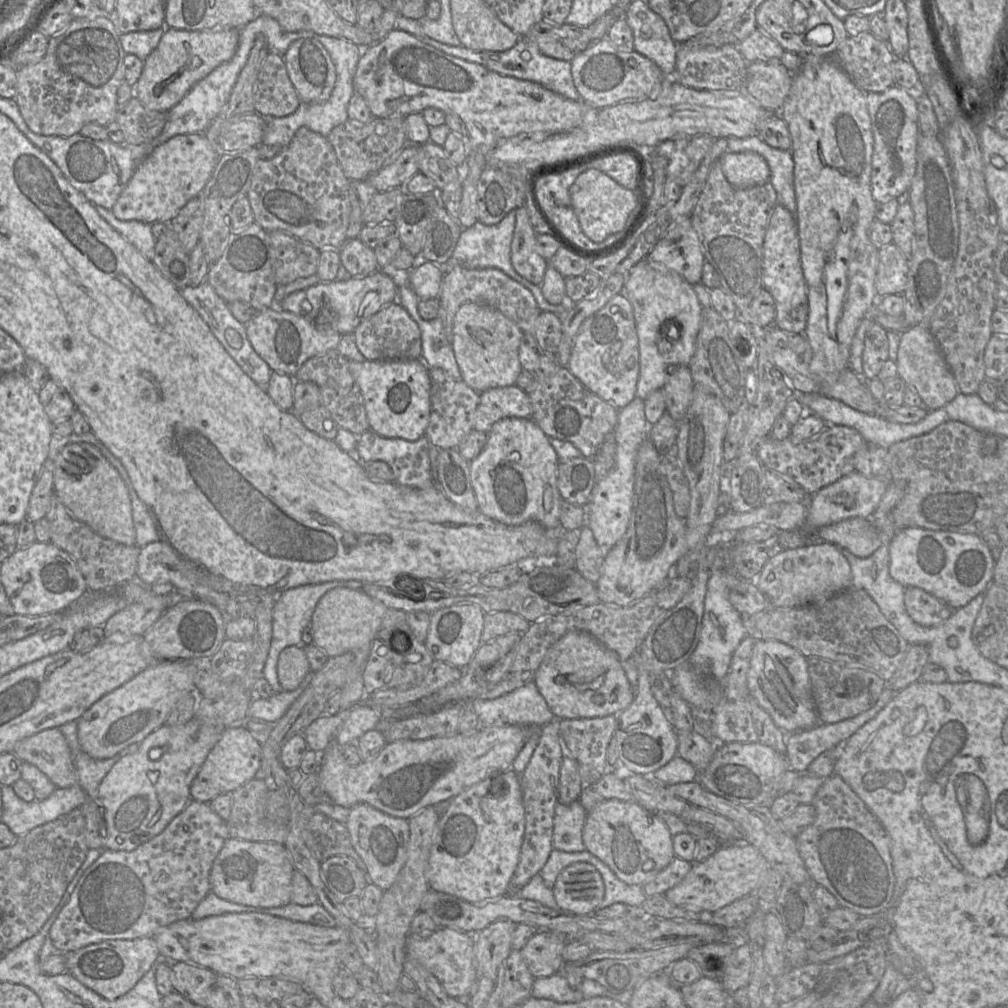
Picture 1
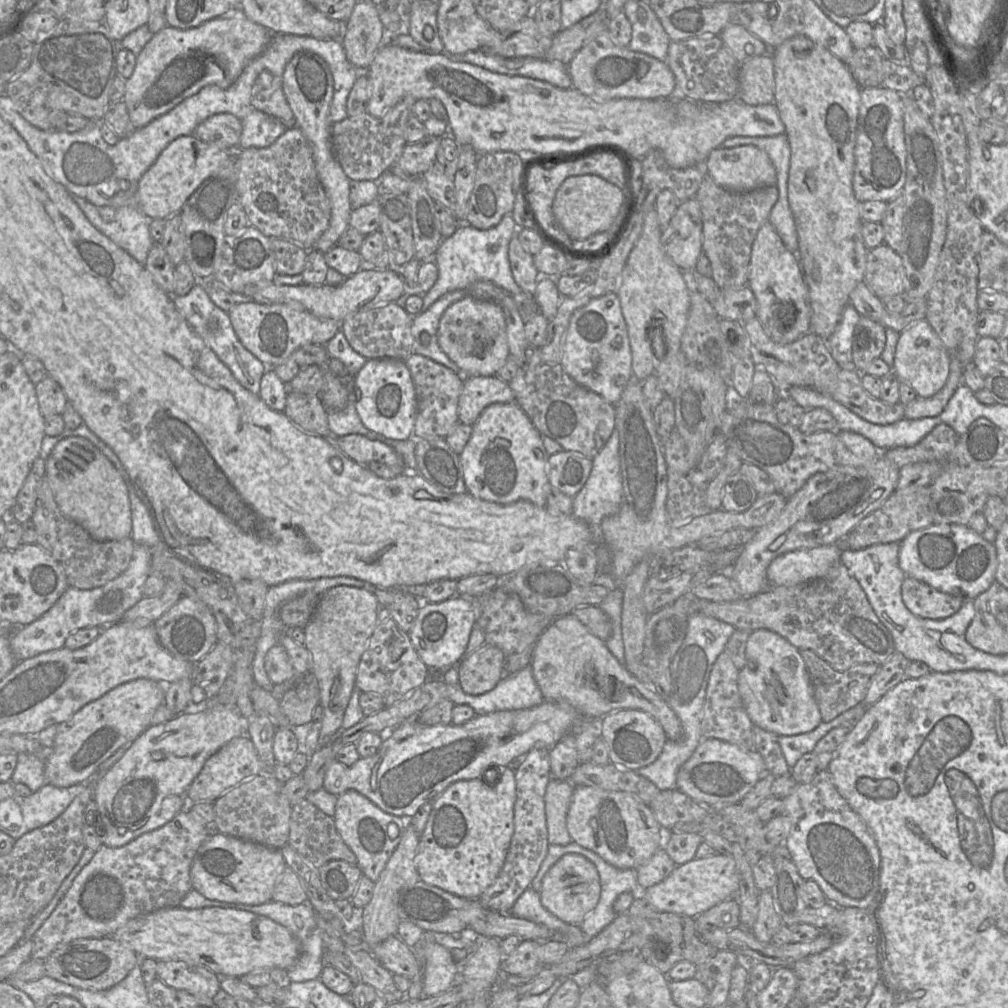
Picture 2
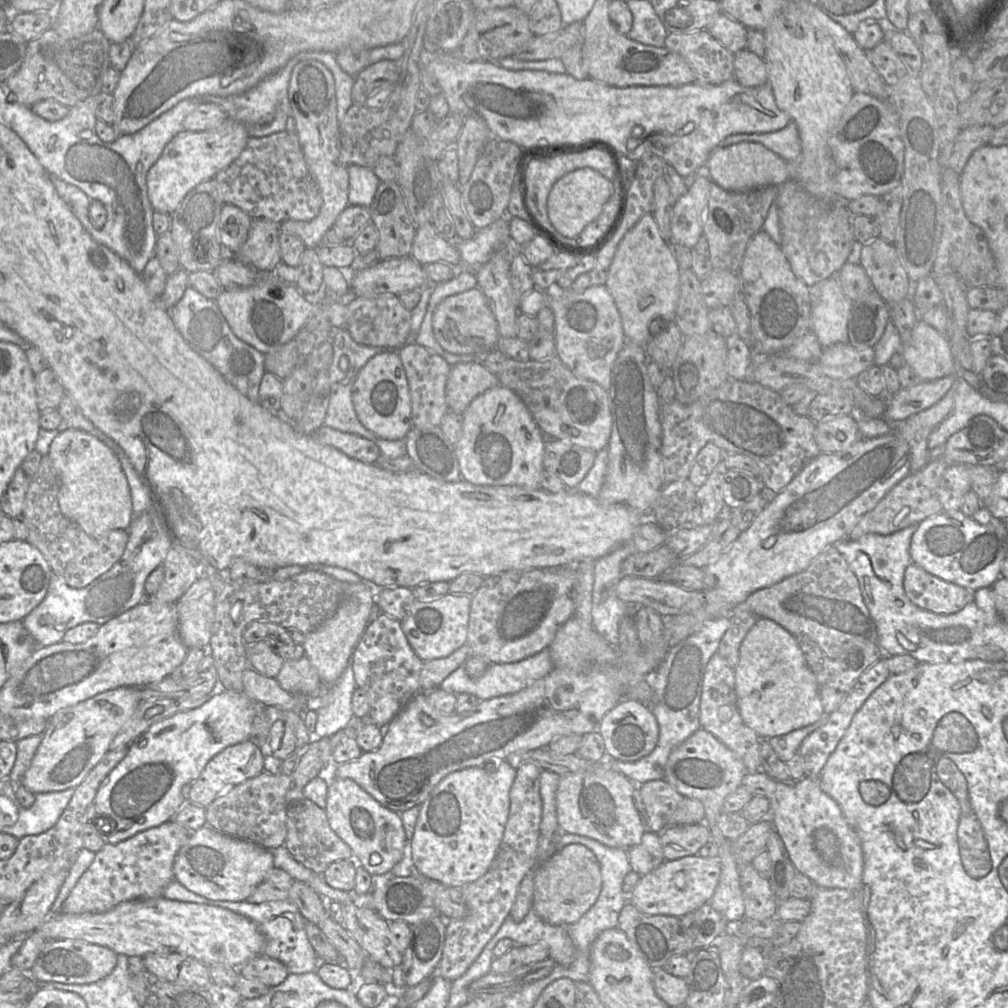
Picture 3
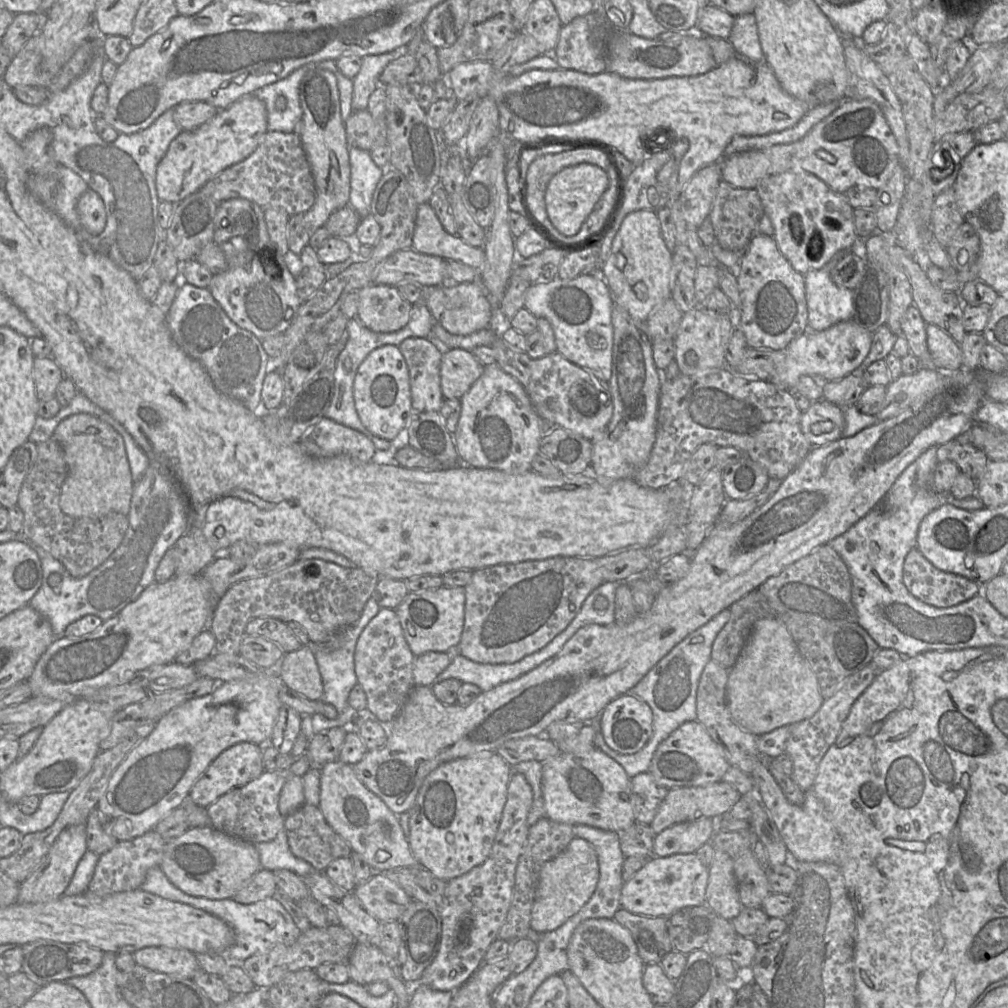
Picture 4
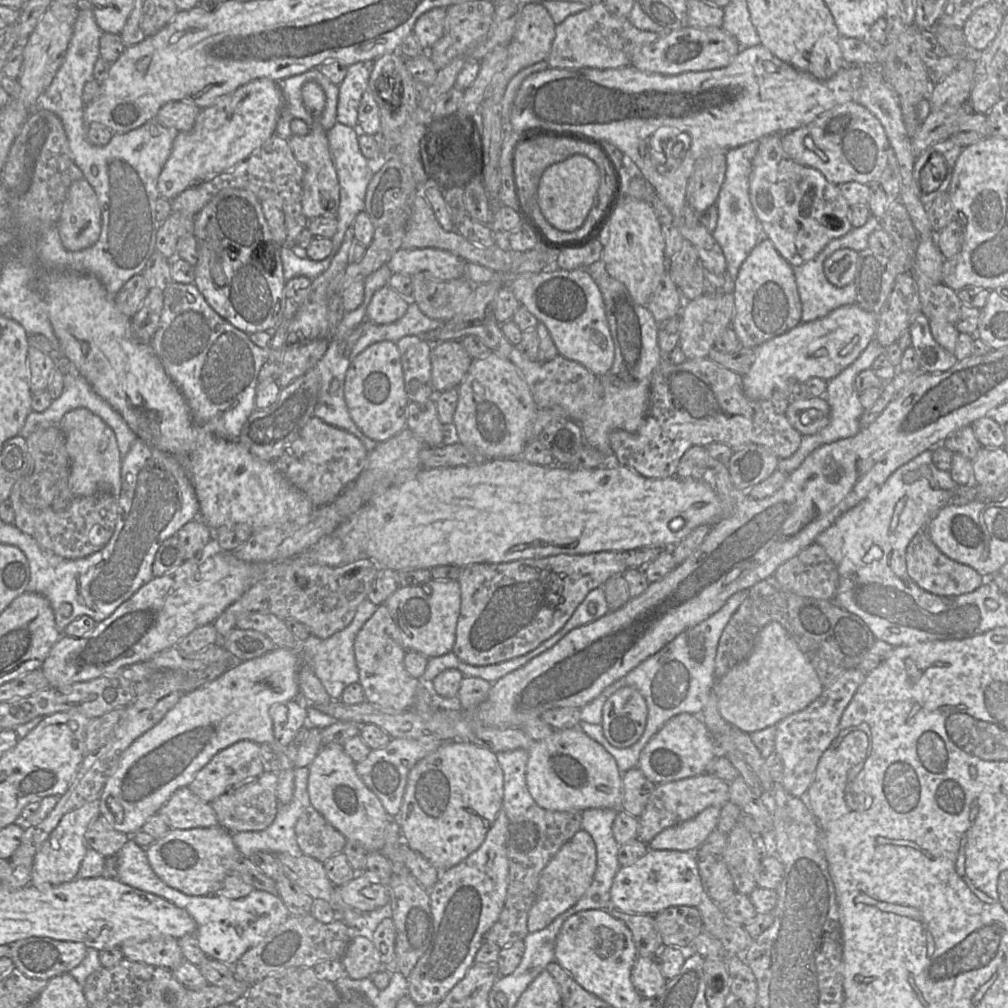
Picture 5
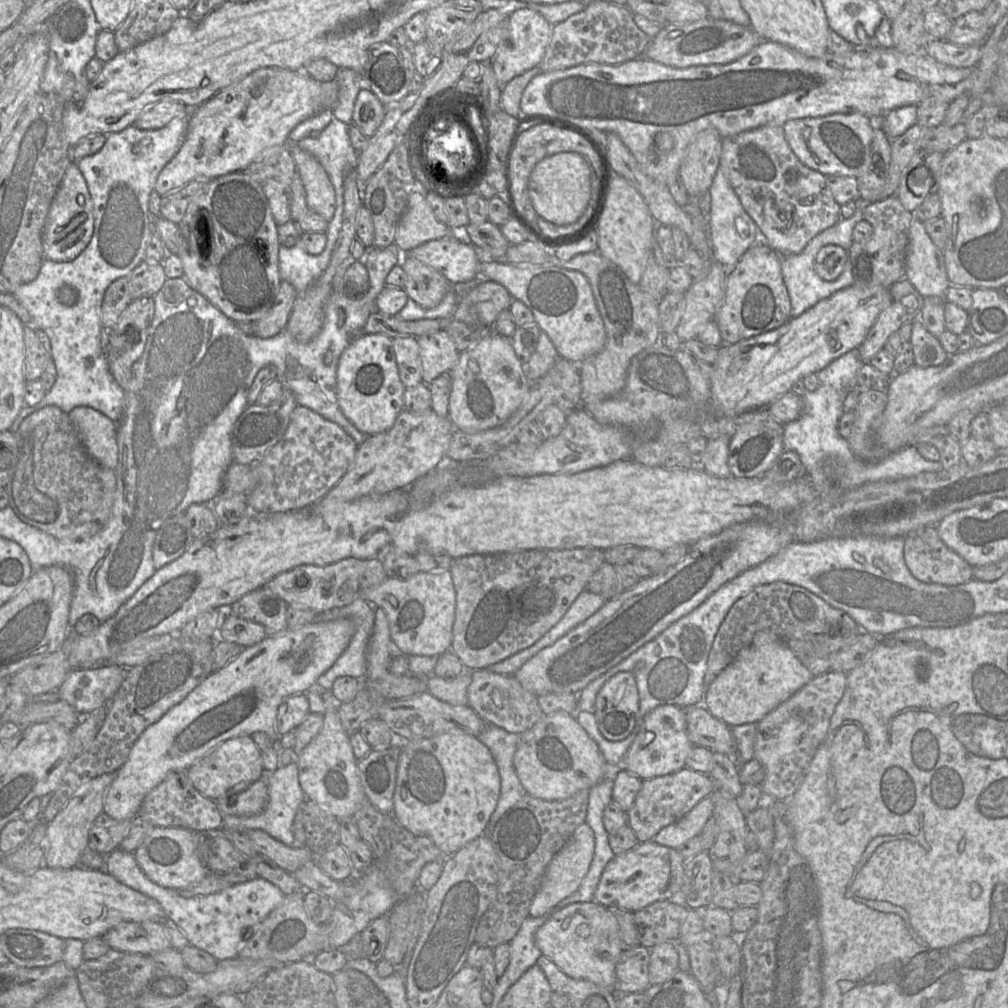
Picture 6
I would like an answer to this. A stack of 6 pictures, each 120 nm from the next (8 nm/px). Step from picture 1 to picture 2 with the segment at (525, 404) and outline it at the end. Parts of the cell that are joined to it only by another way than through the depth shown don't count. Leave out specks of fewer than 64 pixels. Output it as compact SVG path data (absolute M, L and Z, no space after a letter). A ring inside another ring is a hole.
M497 375L468 376L458 401L461 423L473 425L482 411L492 403L515 402L515 395L508 382Z

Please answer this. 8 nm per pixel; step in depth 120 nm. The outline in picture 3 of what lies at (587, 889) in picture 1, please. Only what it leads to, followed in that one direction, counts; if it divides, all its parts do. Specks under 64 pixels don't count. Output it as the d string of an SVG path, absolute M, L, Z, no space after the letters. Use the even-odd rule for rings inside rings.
M568 844L537 865L532 908L544 921L567 926L577 922L595 904L601 889L601 870L594 853L582 844Z

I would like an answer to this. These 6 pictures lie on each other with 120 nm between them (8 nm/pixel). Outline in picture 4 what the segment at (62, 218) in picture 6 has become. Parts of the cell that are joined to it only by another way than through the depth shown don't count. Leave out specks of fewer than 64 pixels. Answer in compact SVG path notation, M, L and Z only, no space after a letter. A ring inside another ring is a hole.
M87 189L79 198L76 211L81 225L92 235L101 233L106 224L104 203L99 195Z

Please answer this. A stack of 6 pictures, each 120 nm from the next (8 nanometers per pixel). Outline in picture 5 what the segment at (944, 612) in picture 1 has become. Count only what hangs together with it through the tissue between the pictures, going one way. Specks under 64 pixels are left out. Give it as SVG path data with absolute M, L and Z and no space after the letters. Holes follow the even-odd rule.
M927 530L918 532L906 550L906 567L909 577L923 590L937 596L959 596L970 593L986 580L968 565L958 563L944 555L930 539Z

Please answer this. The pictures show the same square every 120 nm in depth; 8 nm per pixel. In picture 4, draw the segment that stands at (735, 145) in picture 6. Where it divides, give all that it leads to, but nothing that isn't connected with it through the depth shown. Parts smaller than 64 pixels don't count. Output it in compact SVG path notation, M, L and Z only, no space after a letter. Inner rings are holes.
M787 171L781 174L772 175L762 179L758 183L755 189L763 205L765 215L768 216L771 221L772 227L774 229L772 238L775 240L779 251L789 261L793 269L803 276L810 270L817 270L822 268L825 264L827 264L832 259L832 257L836 253L849 252L852 247L861 246L861 242L864 241L864 240L860 240L856 234L855 226L854 226L853 208L848 203L846 193L838 193L831 190L827 186L827 184L825 184L822 180L820 180L818 177L816 177L813 174L806 173L803 171Z

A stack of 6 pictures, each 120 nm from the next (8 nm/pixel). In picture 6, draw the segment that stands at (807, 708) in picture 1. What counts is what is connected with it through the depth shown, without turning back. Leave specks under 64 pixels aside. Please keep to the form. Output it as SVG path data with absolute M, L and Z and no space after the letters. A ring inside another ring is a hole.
M762 630L705 689L704 708L730 727L758 723L812 678L809 670L776 634Z

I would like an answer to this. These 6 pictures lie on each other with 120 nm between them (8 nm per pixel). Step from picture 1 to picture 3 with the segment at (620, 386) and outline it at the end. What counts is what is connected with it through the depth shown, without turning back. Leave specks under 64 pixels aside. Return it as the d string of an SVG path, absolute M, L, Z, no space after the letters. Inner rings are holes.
M557 282L551 284L546 290L534 288L520 299L519 311L528 316L537 316L539 310L545 305L549 306L554 314L556 355L576 376L593 381L608 391L612 366L625 342L625 335L620 314L606 285L592 286L582 293L568 292L559 287Z

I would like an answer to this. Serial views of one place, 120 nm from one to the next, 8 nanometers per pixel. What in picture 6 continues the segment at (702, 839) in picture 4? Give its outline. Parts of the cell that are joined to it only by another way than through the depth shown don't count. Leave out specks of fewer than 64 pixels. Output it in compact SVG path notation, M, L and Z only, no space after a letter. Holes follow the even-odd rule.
M708 796L695 805L684 817L661 829L653 841L662 846L679 848L700 834L706 822L713 816L713 810L712 799Z

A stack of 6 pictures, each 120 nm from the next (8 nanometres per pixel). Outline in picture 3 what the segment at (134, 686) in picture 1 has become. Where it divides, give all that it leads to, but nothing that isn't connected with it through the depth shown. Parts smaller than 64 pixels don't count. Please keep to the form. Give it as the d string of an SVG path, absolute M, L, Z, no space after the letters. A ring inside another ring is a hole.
M118 687L57 711L41 735L41 743L21 785L34 794L76 788L110 750L115 736L141 702L141 687Z

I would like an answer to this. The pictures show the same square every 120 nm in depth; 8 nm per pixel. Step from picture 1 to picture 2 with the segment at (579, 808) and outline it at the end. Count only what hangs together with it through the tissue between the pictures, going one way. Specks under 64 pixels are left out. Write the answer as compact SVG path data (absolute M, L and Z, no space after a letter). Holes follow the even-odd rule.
M551 778L547 785L544 801L550 844L567 845L573 842L566 819L574 788L575 785L570 780L556 778Z

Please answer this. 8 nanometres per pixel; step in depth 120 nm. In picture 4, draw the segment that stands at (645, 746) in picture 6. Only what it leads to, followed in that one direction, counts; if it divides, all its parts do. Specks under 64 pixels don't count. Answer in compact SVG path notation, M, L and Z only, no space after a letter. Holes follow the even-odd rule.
M694 720L683 723L659 744L653 755L649 772L660 785L671 789L704 786L723 781L722 778L730 766L722 747L712 739L698 720Z

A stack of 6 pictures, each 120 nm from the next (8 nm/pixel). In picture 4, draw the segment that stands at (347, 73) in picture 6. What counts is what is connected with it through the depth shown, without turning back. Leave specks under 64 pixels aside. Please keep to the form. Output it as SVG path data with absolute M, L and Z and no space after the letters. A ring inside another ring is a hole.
M403 50L378 55L368 55L362 58L360 71L353 78L353 111L367 109L371 93L379 86L379 76L385 67L396 59L402 51Z

